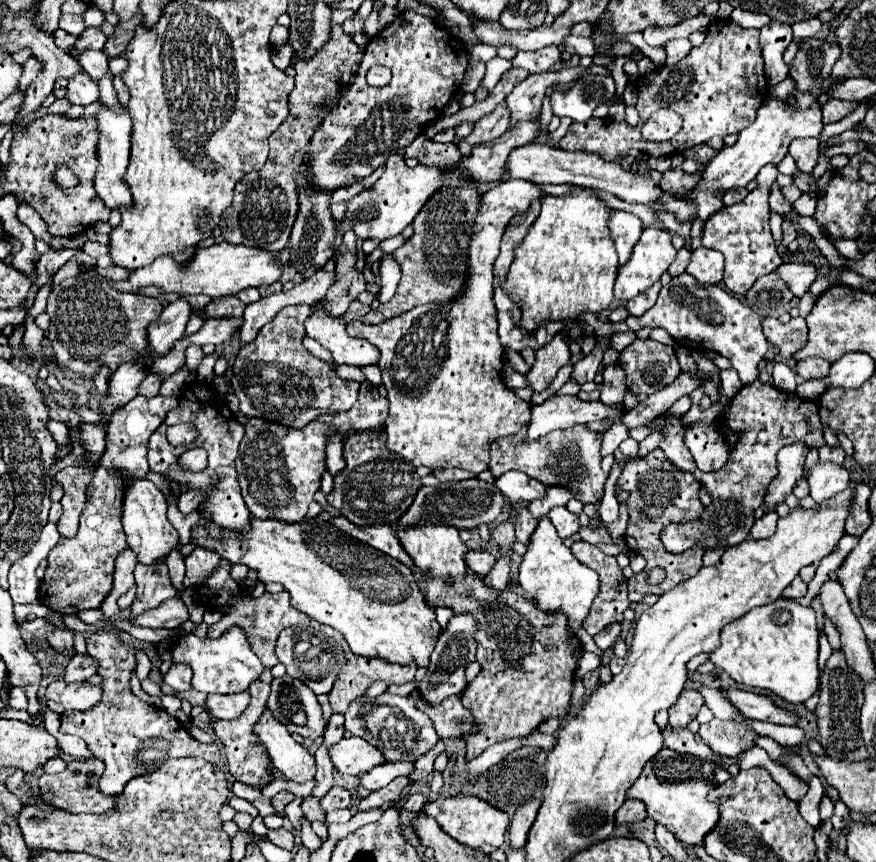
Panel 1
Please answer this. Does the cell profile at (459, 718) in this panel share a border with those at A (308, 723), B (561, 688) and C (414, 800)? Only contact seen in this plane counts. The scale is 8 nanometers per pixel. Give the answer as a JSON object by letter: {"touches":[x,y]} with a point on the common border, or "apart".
{"A":"apart","B":{"touches":[472,715]},"C":"apart"}

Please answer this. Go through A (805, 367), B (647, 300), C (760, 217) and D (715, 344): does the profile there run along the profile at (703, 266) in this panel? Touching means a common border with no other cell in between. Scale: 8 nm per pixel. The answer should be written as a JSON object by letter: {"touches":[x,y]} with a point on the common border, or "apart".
{"A":"apart","B":"apart","C":{"touches":[723,259]},"D":{"touches":[700,282]}}

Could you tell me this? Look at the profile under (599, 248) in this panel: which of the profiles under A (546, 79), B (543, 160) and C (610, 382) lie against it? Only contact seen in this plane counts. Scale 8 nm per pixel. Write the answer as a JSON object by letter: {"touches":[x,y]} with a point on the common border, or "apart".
{"A":"apart","B":{"touches":[587,188]},"C":"apart"}

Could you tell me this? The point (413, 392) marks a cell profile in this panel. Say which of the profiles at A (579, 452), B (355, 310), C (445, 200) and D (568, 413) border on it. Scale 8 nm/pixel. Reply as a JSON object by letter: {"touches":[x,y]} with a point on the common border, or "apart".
{"A":{"touches":[499,437]},"B":{"touches":[354,319]},"C":{"touches":[439,301]},"D":{"touches":[531,414]}}

